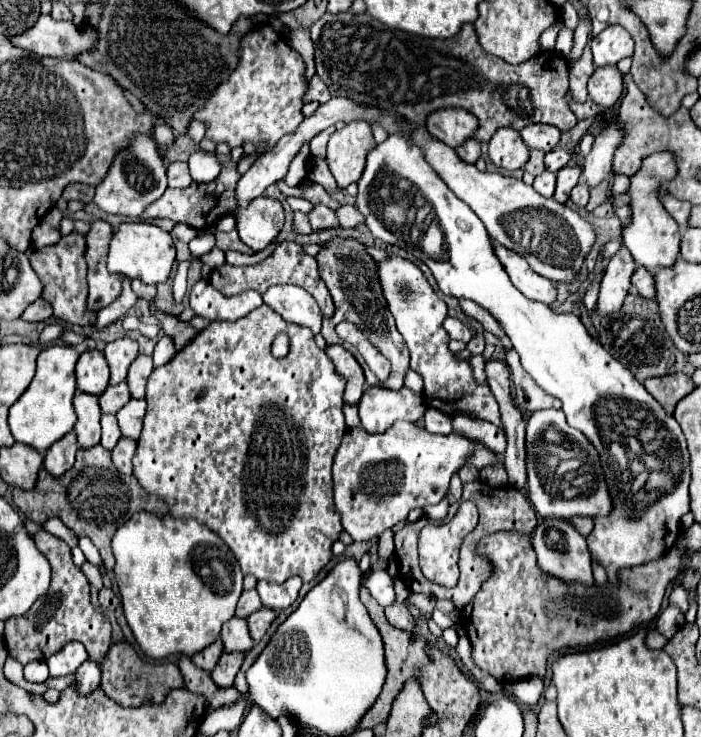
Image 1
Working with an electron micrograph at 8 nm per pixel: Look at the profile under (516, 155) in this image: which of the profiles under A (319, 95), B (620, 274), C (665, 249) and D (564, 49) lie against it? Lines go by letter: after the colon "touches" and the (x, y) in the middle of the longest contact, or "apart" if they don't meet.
A: apart
B: apart
C: apart
D: apart

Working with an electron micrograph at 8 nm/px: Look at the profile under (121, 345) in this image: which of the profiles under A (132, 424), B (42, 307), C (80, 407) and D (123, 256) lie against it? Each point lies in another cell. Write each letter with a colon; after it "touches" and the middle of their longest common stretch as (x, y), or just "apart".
A: apart
B: apart
C: apart
D: apart

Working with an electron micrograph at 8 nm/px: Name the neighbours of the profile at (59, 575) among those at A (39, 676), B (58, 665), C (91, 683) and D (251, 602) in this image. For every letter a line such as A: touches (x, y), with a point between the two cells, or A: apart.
A: touches (35, 660)
B: touches (65, 645)
C: touches (93, 661)
D: apart

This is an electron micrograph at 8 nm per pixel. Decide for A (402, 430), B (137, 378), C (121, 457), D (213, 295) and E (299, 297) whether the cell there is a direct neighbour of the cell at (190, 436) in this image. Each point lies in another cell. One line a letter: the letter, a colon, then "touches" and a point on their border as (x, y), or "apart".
A: touches (332, 482)
B: touches (147, 382)
C: touches (132, 458)
D: touches (237, 319)
E: touches (287, 321)

